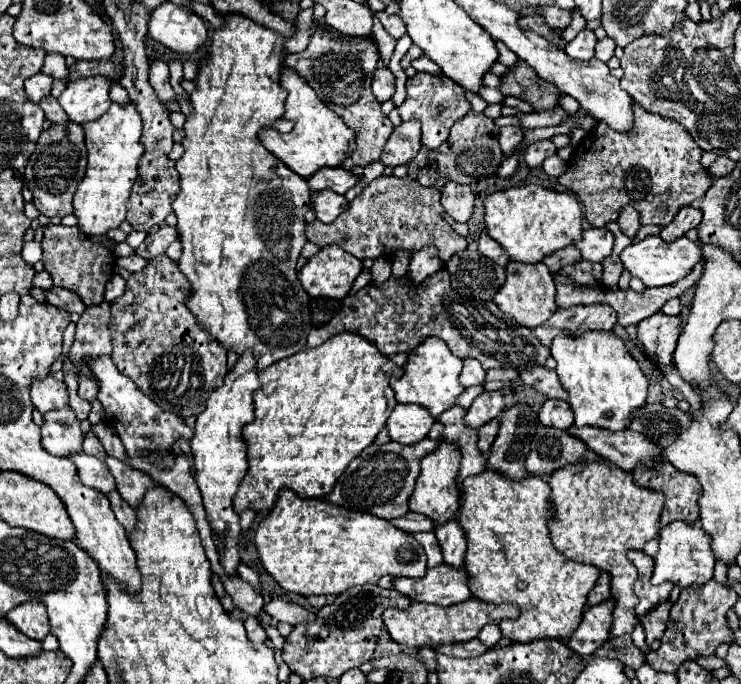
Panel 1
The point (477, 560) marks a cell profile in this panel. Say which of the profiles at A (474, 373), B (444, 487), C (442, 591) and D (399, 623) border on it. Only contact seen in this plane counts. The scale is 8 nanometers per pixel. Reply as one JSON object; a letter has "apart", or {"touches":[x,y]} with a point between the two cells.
{"A":"apart","B":{"touches":[458,500]},"C":{"touches":[467,581]},"D":{"touches":[507,602]}}

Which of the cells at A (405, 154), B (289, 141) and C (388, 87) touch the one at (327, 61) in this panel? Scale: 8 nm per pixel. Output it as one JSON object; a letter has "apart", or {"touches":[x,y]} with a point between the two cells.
{"A":{"touches":[385,143]},"B":{"touches":[328,109]},"C":{"touches":[371,86]}}

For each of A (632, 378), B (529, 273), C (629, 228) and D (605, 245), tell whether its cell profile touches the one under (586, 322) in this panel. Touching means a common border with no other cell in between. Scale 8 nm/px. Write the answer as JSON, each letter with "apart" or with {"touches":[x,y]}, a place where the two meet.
{"A":{"touches":[578,337]},"B":{"touches":[545,319]},"C":"apart","D":"apart"}

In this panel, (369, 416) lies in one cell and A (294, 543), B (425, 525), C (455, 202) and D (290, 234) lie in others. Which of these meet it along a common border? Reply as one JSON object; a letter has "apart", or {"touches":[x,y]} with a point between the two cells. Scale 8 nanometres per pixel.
{"A":{"touches":[294,493]},"B":"apart","C":"apart","D":{"touches":[282,359]}}

